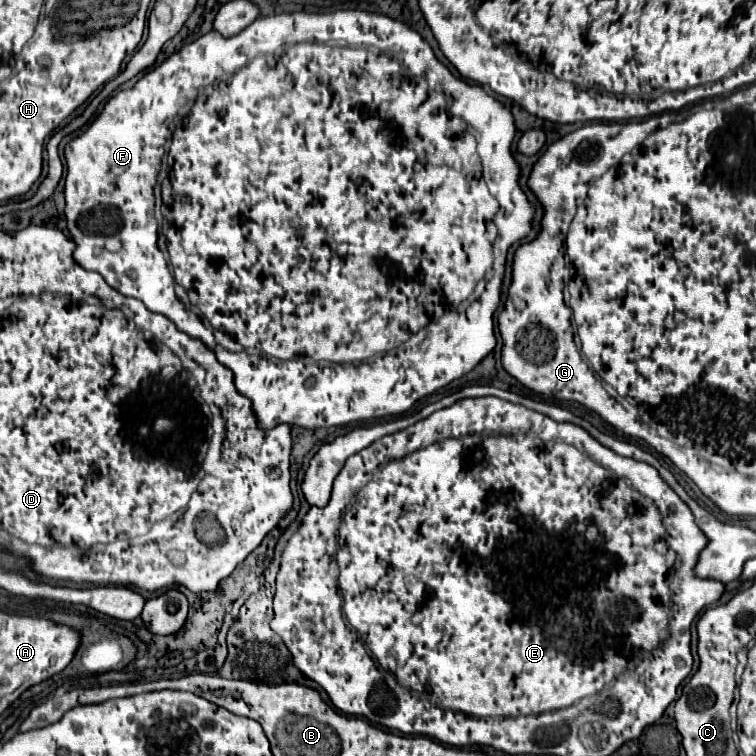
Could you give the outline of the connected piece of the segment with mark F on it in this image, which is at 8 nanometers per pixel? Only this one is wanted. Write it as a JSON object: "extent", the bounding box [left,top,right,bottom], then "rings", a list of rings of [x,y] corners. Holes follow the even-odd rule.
{"extent":[64,9,532,429],"rings":[[[356,9],[356,11],[336,11],[336,13],[328,13],[328,15],[318,15],[318,13],[280,13],[280,15],[270,15],[270,17],[260,17],[260,19],[256,19],[250,27],[246,27],[244,31],[240,31],[240,33],[234,35],[234,37],[220,37],[216,31],[210,31],[210,33],[202,35],[200,39],[196,39],[194,43],[184,45],[178,53],[170,55],[162,65],[158,65],[156,69],[152,69],[150,73],[146,73],[146,75],[134,85],[134,89],[120,91],[118,95],[114,95],[114,97],[106,103],[106,107],[102,109],[102,113],[92,121],[92,125],[90,125],[82,135],[78,135],[76,139],[72,139],[72,141],[66,145],[68,175],[66,175],[66,191],[64,191],[64,195],[66,195],[66,221],[68,221],[68,231],[70,231],[72,239],[76,241],[74,259],[76,259],[84,269],[100,273],[100,275],[106,279],[106,283],[108,283],[110,287],[114,287],[116,291],[120,291],[122,295],[140,299],[150,311],[166,315],[168,319],[172,319],[172,321],[176,323],[176,327],[178,327],[180,331],[192,335],[192,337],[196,337],[196,339],[200,339],[206,347],[210,347],[210,349],[216,353],[216,359],[218,359],[220,363],[224,363],[228,369],[232,369],[236,389],[252,401],[252,409],[254,409],[254,413],[256,413],[256,417],[258,417],[258,425],[260,425],[262,429],[272,429],[272,427],[276,427],[276,425],[280,425],[280,423],[292,423],[292,425],[300,425],[300,427],[306,427],[306,429],[318,429],[318,427],[336,427],[336,425],[348,425],[348,423],[354,423],[354,421],[378,419],[378,417],[386,417],[386,415],[400,415],[400,413],[408,411],[418,399],[422,399],[422,397],[426,397],[426,395],[432,395],[436,389],[440,389],[440,387],[452,383],[454,379],[462,377],[464,373],[472,371],[472,369],[494,349],[494,345],[496,345],[492,315],[494,315],[494,311],[496,311],[496,307],[498,307],[498,301],[500,301],[500,283],[502,283],[502,277],[504,277],[506,253],[508,253],[508,247],[510,247],[514,241],[518,241],[518,239],[522,239],[524,235],[530,233],[530,221],[532,221],[532,205],[528,203],[524,191],[522,191],[520,185],[518,185],[520,167],[518,167],[518,163],[514,161],[514,157],[510,155],[510,153],[512,153],[512,151],[510,151],[510,145],[512,145],[512,139],[514,139],[514,131],[516,131],[516,129],[514,129],[514,117],[512,117],[512,113],[510,113],[502,103],[494,101],[480,85],[474,85],[474,83],[468,83],[468,81],[464,81],[464,79],[460,79],[460,77],[454,77],[446,67],[442,67],[442,63],[434,57],[430,45],[428,45],[414,29],[410,29],[408,25],[404,25],[404,23],[400,23],[400,21],[394,21],[394,19],[386,17],[386,15],[380,15],[380,13],[368,13],[368,11],[360,11],[360,9]],[[192,101],[196,101],[196,103],[194,103],[194,107],[190,109],[190,113],[182,119],[182,123],[176,127],[176,131],[170,133],[170,123],[174,121],[174,117],[178,115],[178,111],[180,111],[186,103],[192,103]],[[170,135],[172,135],[172,145],[170,145],[170,153],[168,153],[170,171],[168,171],[168,177],[166,177],[164,183],[162,183],[162,201],[164,201],[164,205],[166,205],[166,209],[168,209],[170,215],[168,215],[168,219],[164,219],[162,229],[164,229],[164,235],[166,235],[166,239],[168,239],[168,253],[170,253],[170,263],[172,263],[172,267],[174,267],[174,277],[176,277],[176,281],[178,281],[182,287],[186,287],[186,289],[190,291],[190,293],[188,293],[188,295],[190,295],[190,301],[192,301],[194,305],[198,305],[200,315],[212,325],[212,329],[218,329],[218,331],[230,335],[236,343],[242,345],[240,351],[230,351],[230,349],[222,347],[222,345],[216,341],[214,333],[204,327],[202,319],[200,319],[196,313],[192,313],[190,309],[186,309],[184,303],[176,297],[174,285],[172,285],[172,273],[170,273],[170,269],[168,269],[168,265],[166,265],[166,259],[164,259],[162,251],[158,249],[158,243],[156,243],[156,239],[158,239],[158,229],[156,229],[156,217],[154,217],[154,185],[156,185],[158,173],[160,173],[162,147],[164,147],[164,143],[166,143],[166,139],[168,139]],[[488,189],[492,189],[492,195],[494,195],[496,201],[500,203],[500,211],[498,211],[498,213],[496,213],[496,201],[494,201],[494,197],[490,195]],[[112,207],[116,207],[118,219],[114,219],[114,217],[110,215],[110,209],[112,209]],[[492,213],[496,213],[496,215],[494,215],[494,221],[496,221],[496,227],[498,227],[498,237],[496,237],[496,227],[494,227],[494,225],[488,225],[488,223],[492,223]],[[106,239],[118,239],[120,247],[114,249],[114,251],[108,249],[108,247],[106,247]],[[484,275],[486,275],[484,293],[482,293],[476,301],[468,303],[468,307],[466,307],[464,311],[458,311],[458,309],[460,309],[460,303],[464,303],[464,301],[470,297],[470,293],[474,291],[476,283],[478,283]],[[422,329],[426,331],[426,339],[424,339],[422,343],[418,343],[414,349],[402,351],[402,345],[410,339],[410,335],[412,335],[412,333],[418,333],[418,331],[422,331]]]}

